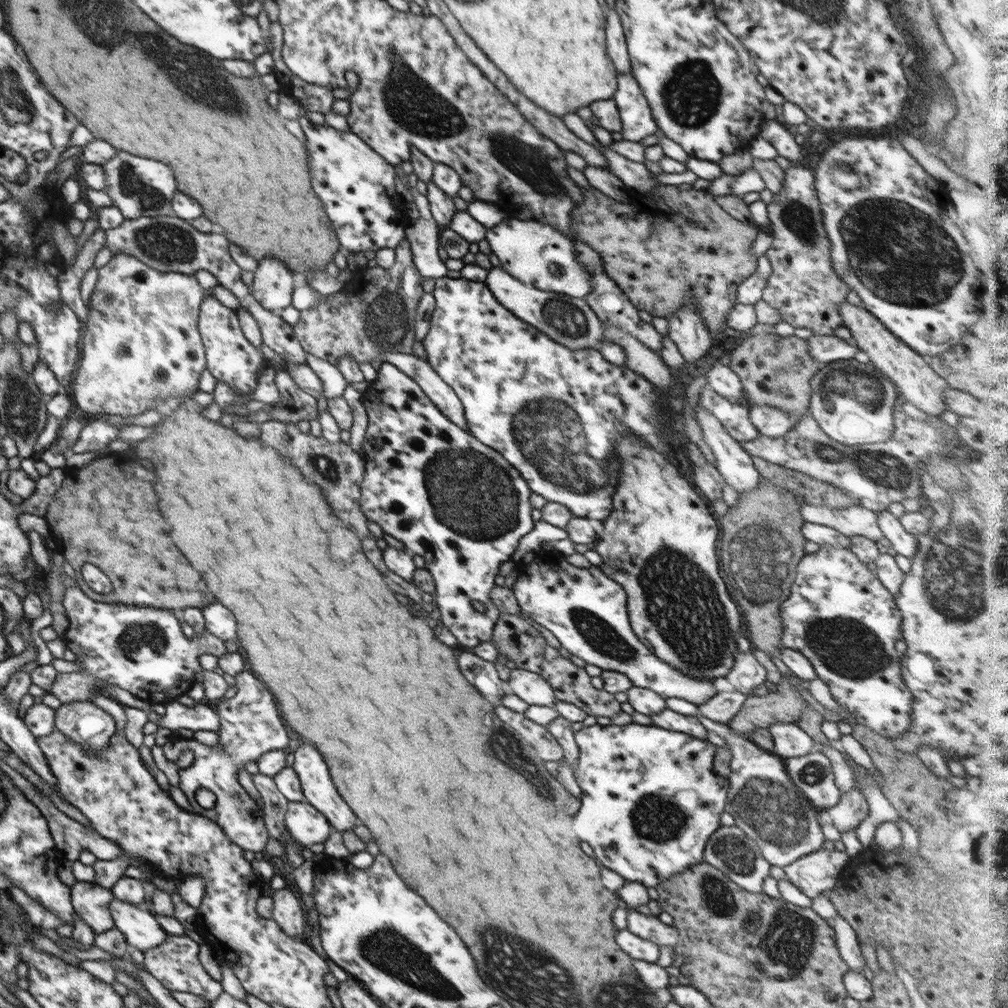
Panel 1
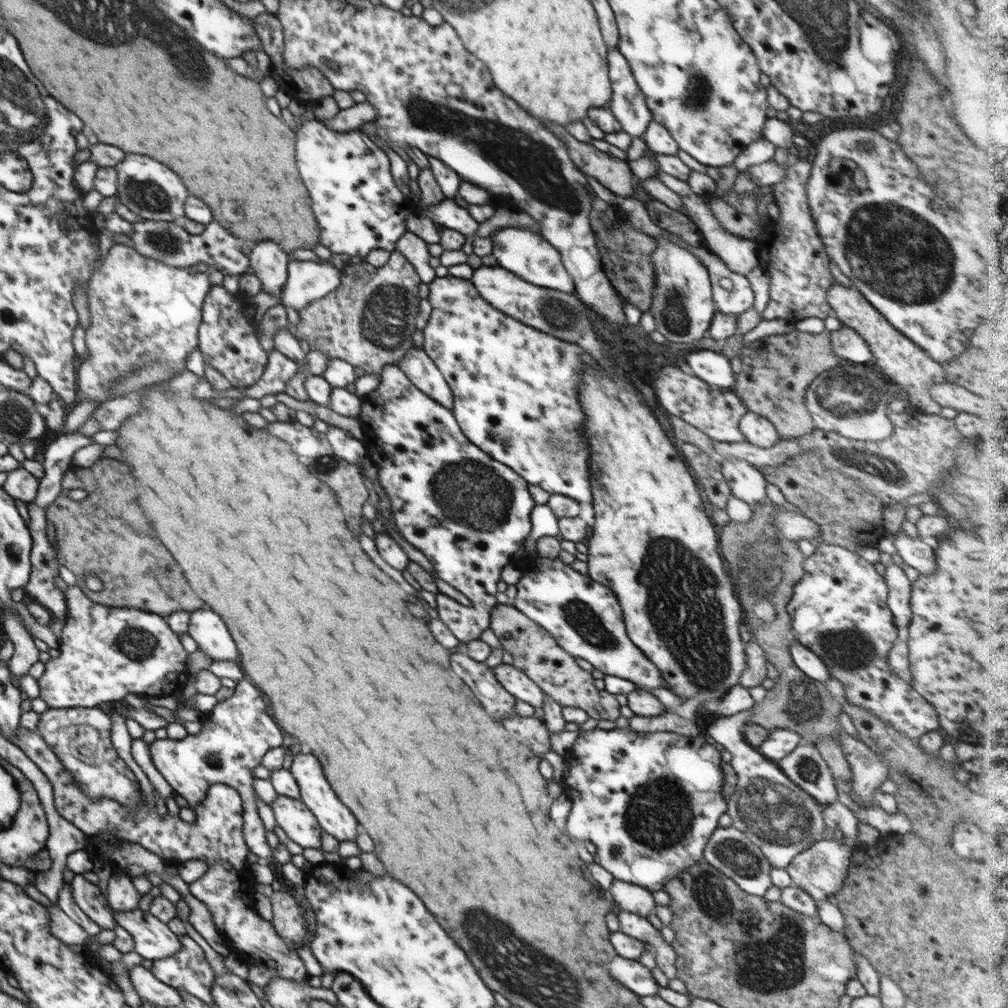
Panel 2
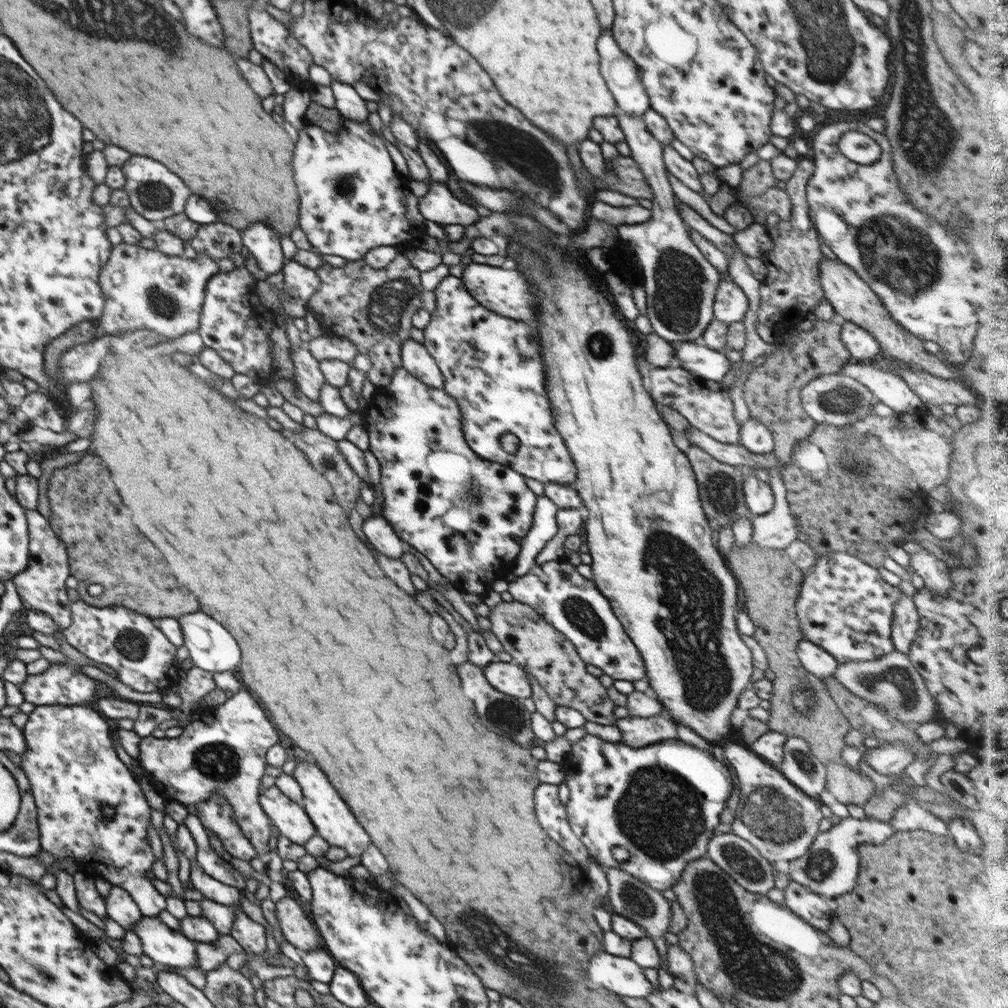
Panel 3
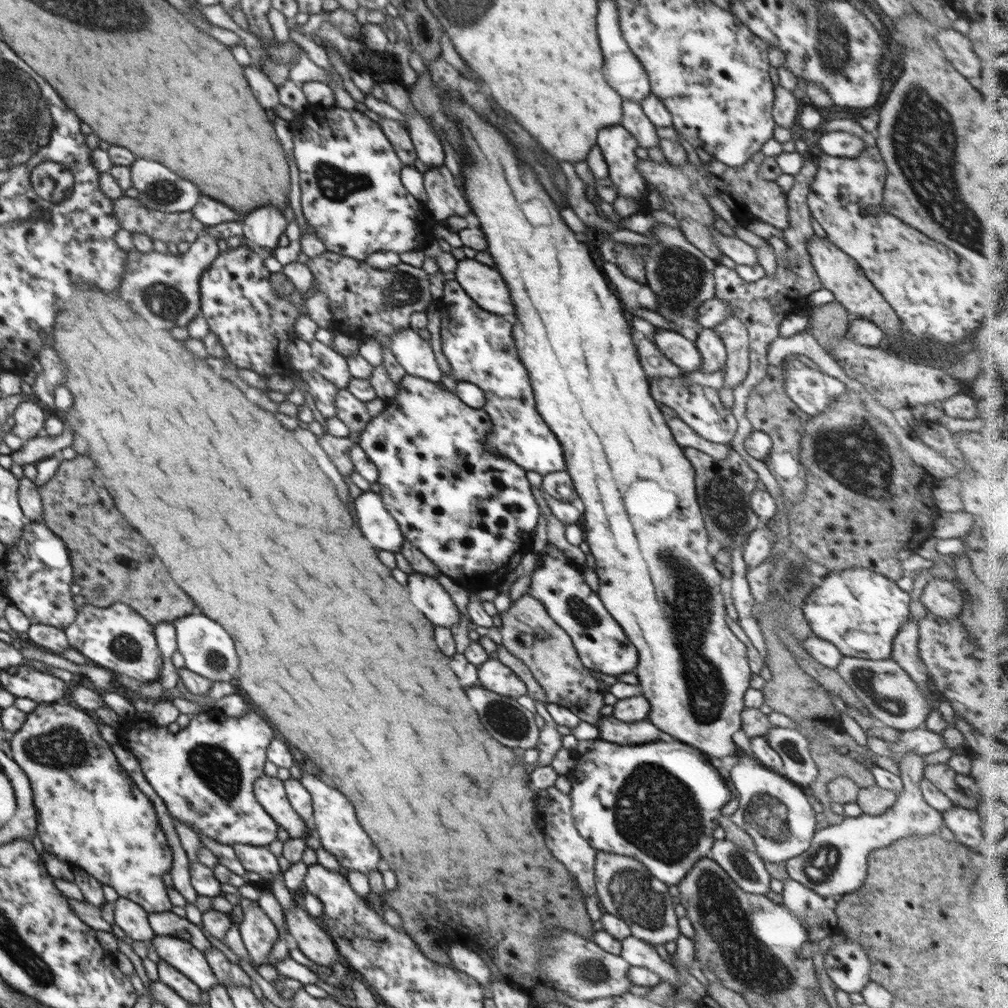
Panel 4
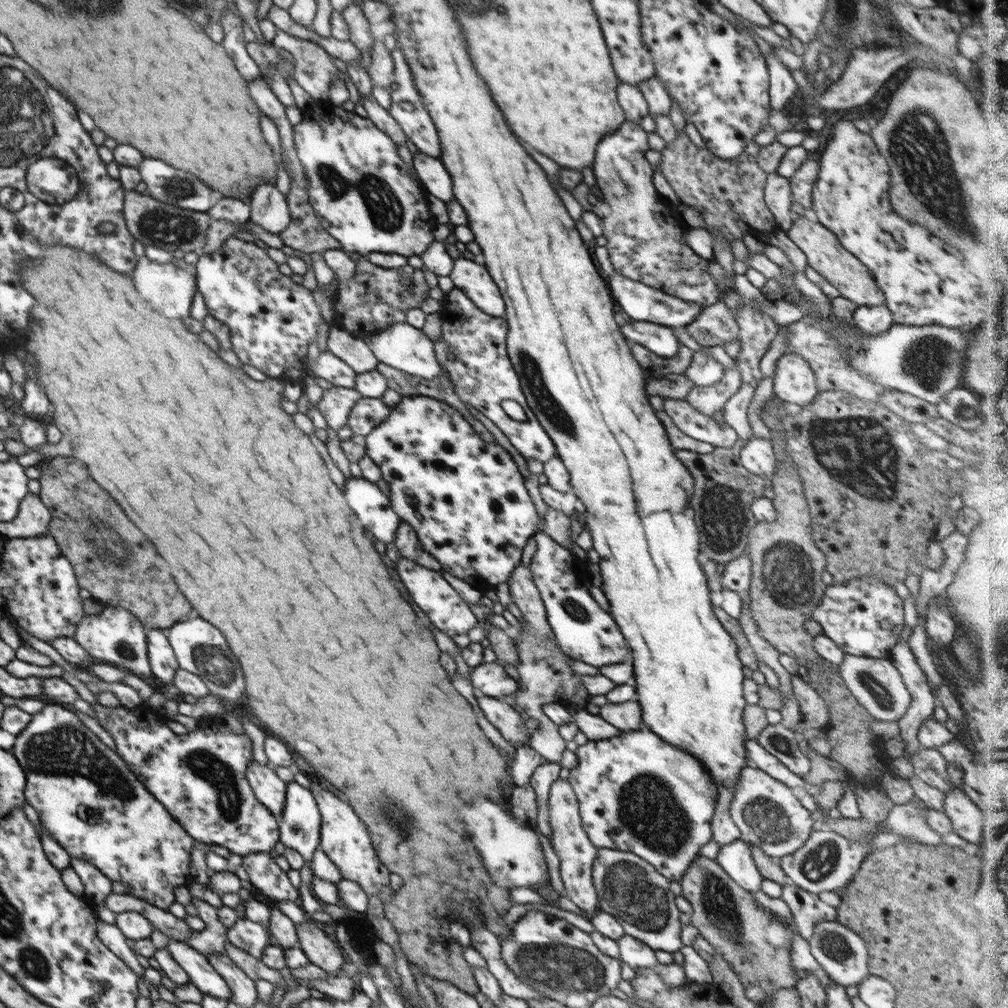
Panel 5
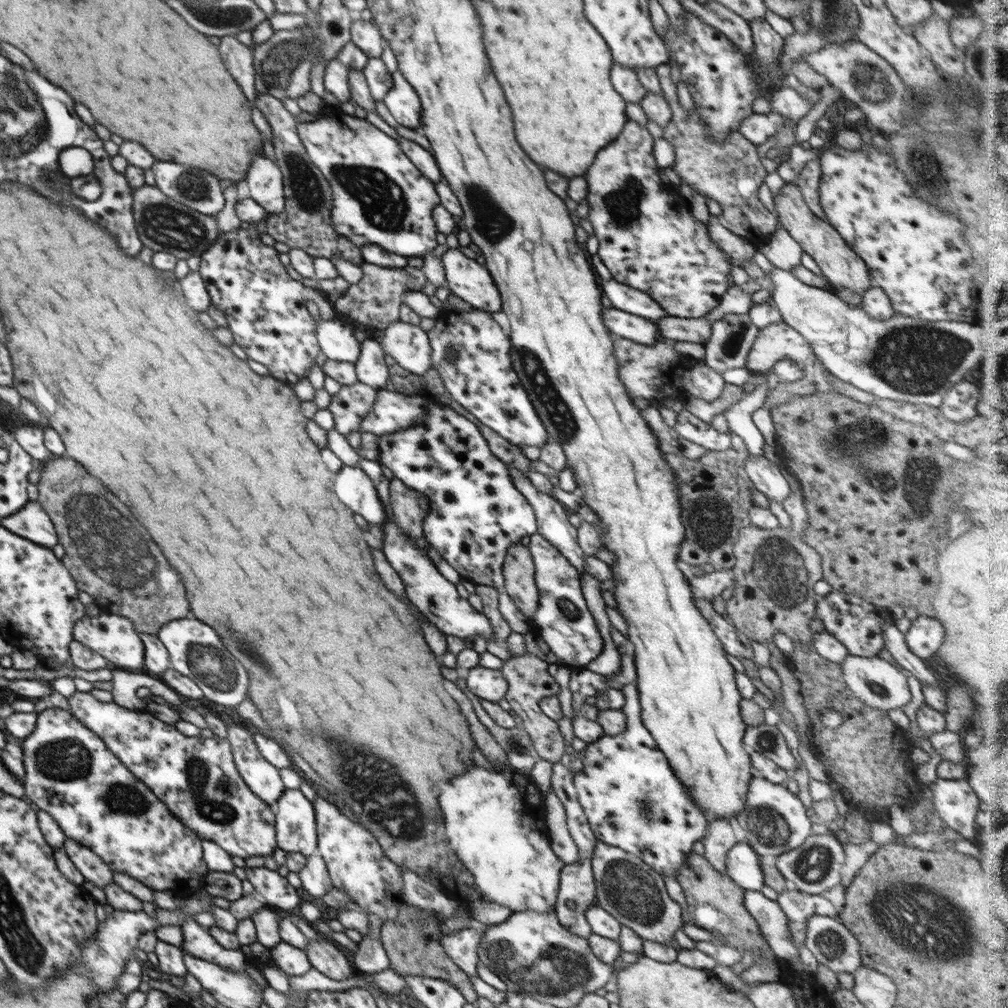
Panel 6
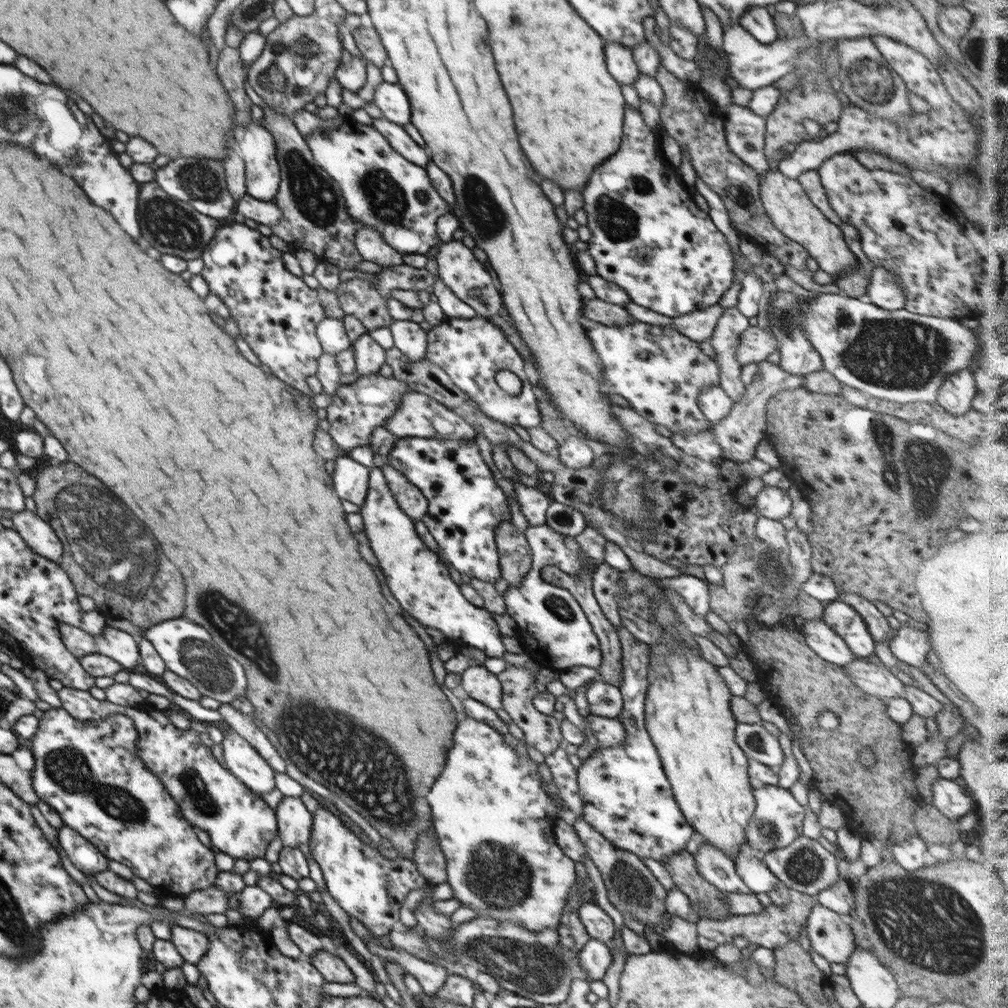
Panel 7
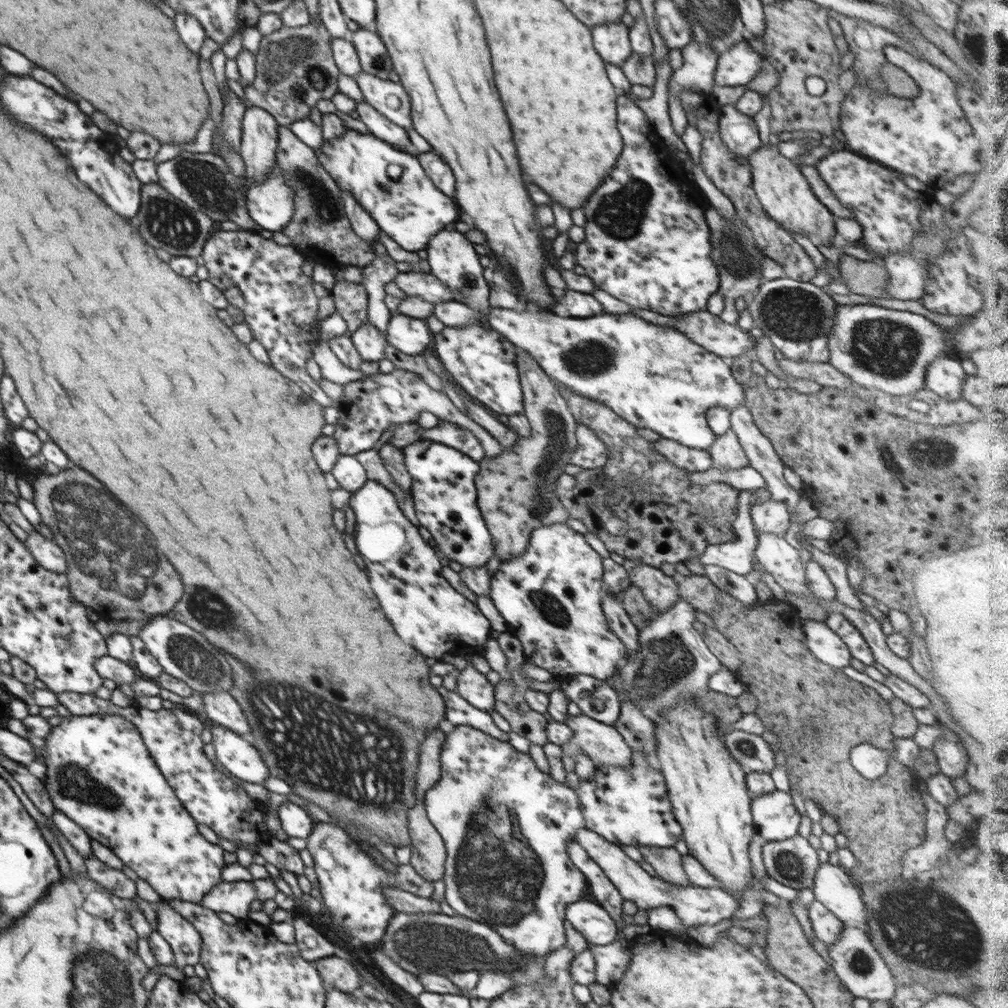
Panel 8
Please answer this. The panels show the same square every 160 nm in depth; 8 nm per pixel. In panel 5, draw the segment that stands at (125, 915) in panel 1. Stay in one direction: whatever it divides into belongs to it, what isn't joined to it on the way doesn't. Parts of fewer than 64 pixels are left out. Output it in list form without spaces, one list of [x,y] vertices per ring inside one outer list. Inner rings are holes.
[[[183,941],[170,942],[166,948],[172,958],[185,970],[189,982],[200,992],[230,1001],[230,989],[226,981],[216,972],[206,955]]]

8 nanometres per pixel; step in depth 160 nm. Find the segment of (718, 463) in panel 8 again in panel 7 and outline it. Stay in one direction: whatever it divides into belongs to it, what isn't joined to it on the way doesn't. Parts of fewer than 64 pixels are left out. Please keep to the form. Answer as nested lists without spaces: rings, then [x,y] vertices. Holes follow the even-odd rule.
[[[763,360],[758,363],[759,377],[745,386],[744,395],[733,402],[730,414],[721,422],[712,424],[712,431],[724,452],[723,458],[728,458],[736,463],[746,463],[755,456],[756,445],[766,439],[766,408],[768,400],[772,399],[780,391],[786,389],[797,389],[804,386],[806,382],[804,375],[794,376],[786,373],[780,365],[774,365],[769,361]]]

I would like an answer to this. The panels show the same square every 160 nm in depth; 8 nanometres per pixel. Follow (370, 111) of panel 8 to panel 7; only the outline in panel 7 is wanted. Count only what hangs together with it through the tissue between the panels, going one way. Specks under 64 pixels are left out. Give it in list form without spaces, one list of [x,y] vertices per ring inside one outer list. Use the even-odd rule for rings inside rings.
[[[382,117],[380,119],[373,118],[372,126],[379,130],[380,134],[387,138],[390,146],[403,157],[422,168],[427,167],[430,158],[426,155],[426,151],[404,131],[403,125],[394,124]]]

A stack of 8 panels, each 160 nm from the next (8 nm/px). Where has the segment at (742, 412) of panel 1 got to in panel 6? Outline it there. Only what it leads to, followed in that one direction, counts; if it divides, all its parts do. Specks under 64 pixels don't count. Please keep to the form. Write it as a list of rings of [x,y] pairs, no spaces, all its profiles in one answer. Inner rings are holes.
[[[687,409],[678,414],[674,428],[681,437],[687,438],[707,451],[724,451],[731,448],[730,433],[716,430],[711,424],[694,417]]]

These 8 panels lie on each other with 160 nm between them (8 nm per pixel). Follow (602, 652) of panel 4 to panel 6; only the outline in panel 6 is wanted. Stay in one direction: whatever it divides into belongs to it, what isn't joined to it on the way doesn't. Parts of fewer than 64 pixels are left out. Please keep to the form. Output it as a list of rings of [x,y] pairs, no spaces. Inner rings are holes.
[[[537,532],[532,534],[529,552],[535,566],[535,583],[539,590],[539,607],[534,616],[528,618],[530,629],[548,644],[550,650],[560,658],[562,664],[572,668],[585,668],[598,658],[604,650],[604,641],[585,601],[581,576],[554,546]]]

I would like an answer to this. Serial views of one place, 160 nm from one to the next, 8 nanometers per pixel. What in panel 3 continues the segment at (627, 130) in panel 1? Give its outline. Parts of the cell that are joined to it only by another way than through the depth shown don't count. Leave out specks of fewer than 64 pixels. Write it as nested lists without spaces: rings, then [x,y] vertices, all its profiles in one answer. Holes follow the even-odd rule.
[[[602,30],[598,40],[598,54],[600,72],[604,74],[619,111],[642,117],[650,108],[650,100],[641,81],[640,69],[620,50],[610,30]]]

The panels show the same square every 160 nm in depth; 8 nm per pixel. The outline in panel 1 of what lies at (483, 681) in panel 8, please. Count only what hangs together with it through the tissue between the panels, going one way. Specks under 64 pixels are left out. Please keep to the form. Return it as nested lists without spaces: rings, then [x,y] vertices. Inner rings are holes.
[[[512,669],[506,682],[508,693],[516,694],[529,705],[554,706],[557,698],[550,683],[540,674]]]

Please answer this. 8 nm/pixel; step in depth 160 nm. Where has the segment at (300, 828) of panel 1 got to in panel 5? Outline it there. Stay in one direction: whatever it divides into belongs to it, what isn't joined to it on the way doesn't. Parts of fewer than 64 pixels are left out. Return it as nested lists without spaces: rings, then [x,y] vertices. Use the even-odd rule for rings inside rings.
[[[250,762],[246,778],[257,800],[275,817],[280,818],[284,811],[286,785],[279,778],[273,766]]]

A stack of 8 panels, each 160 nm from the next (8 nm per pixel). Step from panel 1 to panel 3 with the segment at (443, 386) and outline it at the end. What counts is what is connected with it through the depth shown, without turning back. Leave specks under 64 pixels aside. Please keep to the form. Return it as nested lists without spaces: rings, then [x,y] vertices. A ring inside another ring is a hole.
[[[412,339],[405,340],[401,348],[402,368],[420,382],[432,388],[443,388],[444,377],[426,347]]]

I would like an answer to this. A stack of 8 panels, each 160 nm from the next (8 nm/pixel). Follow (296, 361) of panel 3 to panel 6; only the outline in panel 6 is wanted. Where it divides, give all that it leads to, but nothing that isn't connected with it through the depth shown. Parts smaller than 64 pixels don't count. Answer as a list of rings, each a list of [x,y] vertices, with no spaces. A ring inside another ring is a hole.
[[[360,381],[342,385],[340,392],[331,396],[327,407],[333,414],[335,424],[333,428],[344,436],[351,432],[361,432],[361,420],[374,406],[378,391]]]

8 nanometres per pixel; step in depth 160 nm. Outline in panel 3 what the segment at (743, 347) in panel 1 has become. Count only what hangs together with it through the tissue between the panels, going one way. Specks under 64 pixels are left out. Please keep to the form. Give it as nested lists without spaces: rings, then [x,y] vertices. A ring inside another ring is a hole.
[[[794,310],[794,316],[790,318],[792,322],[776,322],[770,328],[770,336],[764,336],[766,343],[770,342],[769,347],[775,346],[772,352],[764,353],[764,362],[760,366],[752,368],[744,383],[744,401],[748,405],[751,418],[763,422],[768,430],[771,430],[775,445],[772,453],[779,460],[780,466],[784,467],[791,462],[791,454],[795,452],[795,446],[808,438],[815,429],[817,422],[814,421],[804,410],[799,398],[799,391],[806,386],[813,378],[820,375],[840,373],[843,366],[853,361],[851,354],[844,347],[840,334],[842,325],[845,323],[844,318],[836,314],[830,321],[817,320],[814,327],[806,332],[801,331],[798,325],[804,319],[800,312]]]

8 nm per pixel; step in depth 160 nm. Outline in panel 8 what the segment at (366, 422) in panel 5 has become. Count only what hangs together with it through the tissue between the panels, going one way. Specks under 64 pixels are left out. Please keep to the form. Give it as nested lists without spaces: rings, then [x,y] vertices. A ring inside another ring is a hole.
[[[439,419],[439,423],[435,427],[424,429],[421,436],[432,442],[451,446],[453,449],[467,454],[477,463],[485,459],[485,450],[474,433],[468,429],[460,429],[451,422]]]

